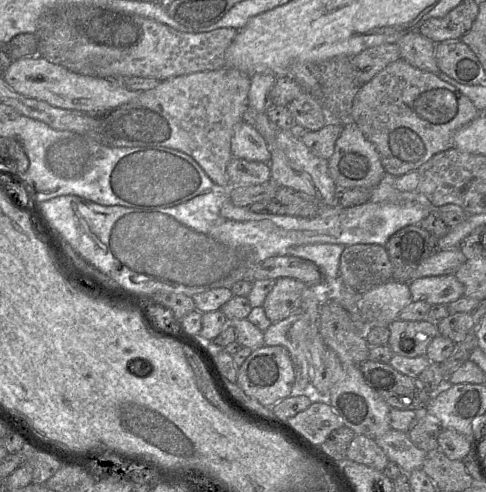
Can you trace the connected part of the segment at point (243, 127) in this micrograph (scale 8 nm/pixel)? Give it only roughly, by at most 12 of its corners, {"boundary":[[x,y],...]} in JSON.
{"boundary":[[241,121],[231,139],[233,157],[269,163],[265,139]]}

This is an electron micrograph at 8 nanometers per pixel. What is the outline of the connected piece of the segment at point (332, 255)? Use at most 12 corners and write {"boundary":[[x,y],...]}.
{"boundary":[[308,244],[287,255],[316,264],[324,278],[322,294],[338,279],[339,244]]}

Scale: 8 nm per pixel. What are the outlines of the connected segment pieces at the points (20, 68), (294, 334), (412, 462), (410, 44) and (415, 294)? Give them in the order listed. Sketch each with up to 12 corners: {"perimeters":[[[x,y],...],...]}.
{"perimeters":[[[39,55],[2,78],[55,107],[111,110],[143,92],[75,73]],[[306,314],[263,331],[264,345],[283,346],[295,369],[293,388],[310,382]],[[391,428],[374,440],[403,473],[421,469],[427,452]],[[419,31],[397,41],[401,59],[440,72],[435,45]],[[454,274],[416,278],[411,301],[447,305],[464,296]]]}

